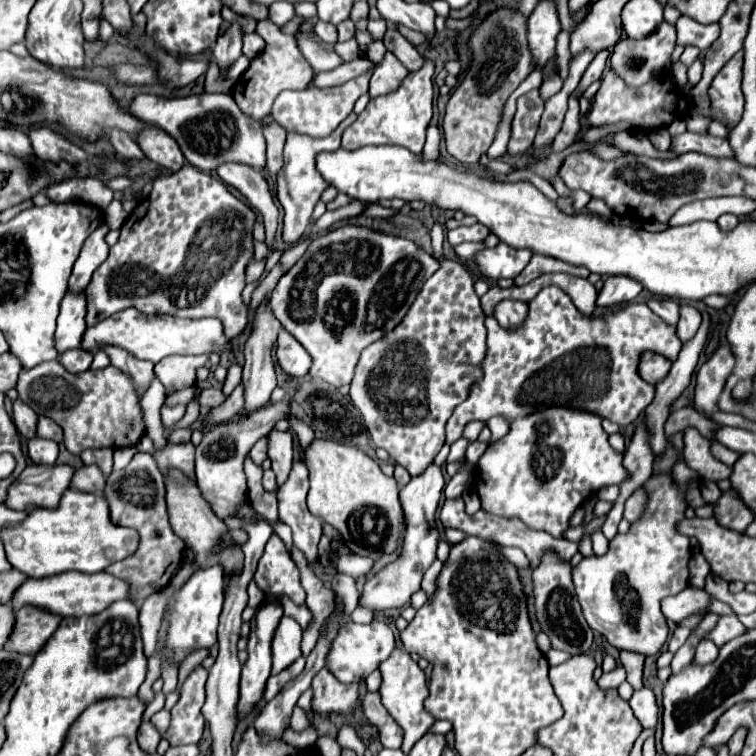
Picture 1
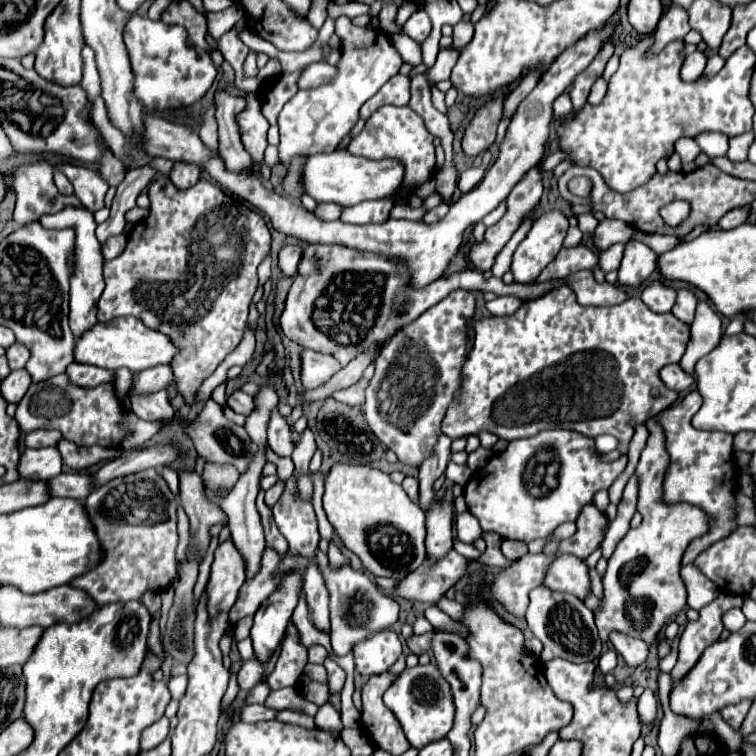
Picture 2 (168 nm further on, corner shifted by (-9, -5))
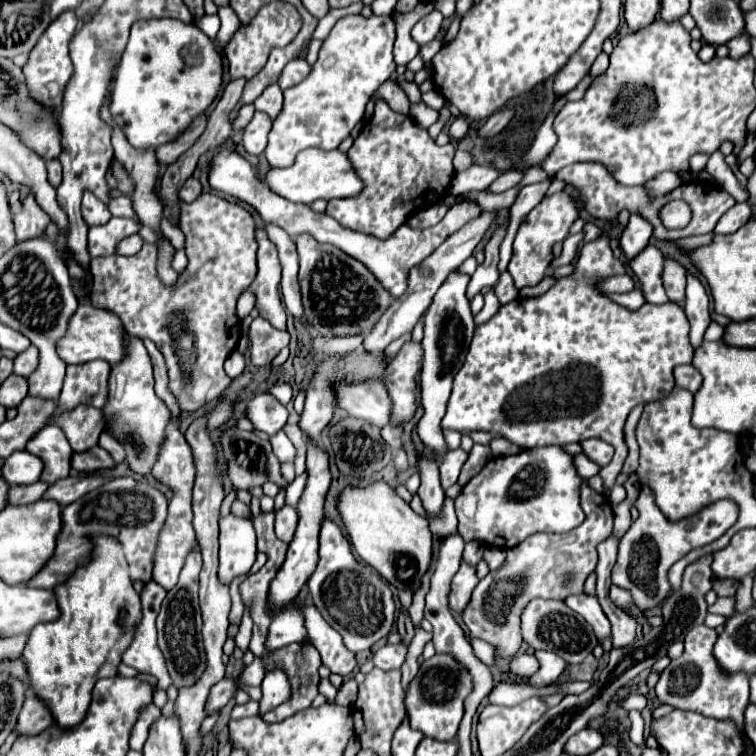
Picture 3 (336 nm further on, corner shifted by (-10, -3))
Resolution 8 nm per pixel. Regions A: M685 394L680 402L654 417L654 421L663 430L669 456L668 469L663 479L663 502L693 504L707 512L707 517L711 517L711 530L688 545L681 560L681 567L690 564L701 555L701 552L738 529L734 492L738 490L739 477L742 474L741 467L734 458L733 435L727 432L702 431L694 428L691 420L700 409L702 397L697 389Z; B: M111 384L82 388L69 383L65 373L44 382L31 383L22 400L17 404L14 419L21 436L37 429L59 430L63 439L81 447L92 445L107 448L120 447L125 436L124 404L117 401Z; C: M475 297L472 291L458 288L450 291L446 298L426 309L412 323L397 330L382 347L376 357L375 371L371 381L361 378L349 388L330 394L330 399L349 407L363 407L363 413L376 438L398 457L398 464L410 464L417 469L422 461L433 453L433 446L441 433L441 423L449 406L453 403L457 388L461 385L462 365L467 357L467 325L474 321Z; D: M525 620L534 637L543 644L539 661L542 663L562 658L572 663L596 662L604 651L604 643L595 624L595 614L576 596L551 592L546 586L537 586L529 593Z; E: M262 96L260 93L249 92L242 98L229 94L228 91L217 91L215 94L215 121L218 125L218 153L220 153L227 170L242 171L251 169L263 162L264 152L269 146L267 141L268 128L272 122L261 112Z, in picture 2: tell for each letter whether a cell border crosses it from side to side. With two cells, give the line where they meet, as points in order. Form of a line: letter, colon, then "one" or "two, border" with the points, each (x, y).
A: one
B: one
C: two, border (370, 381), (364, 390), (363, 406)
D: one
E: two, border (245, 98), (245, 107), (236, 117), (236, 121), (243, 148), (254, 165)

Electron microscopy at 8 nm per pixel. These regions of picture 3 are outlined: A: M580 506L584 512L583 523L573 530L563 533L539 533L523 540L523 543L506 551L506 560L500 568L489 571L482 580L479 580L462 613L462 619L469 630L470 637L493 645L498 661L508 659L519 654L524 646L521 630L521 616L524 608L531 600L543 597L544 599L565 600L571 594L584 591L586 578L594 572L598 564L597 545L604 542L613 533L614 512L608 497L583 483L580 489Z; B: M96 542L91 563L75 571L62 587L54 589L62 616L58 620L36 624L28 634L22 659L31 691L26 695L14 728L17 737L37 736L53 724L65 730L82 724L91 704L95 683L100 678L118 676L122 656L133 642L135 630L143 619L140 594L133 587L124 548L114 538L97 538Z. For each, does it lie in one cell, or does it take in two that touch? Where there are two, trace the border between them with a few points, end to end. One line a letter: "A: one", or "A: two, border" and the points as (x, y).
A: one
B: two, border (29, 693), (33, 694), (50, 711), (54, 723)

